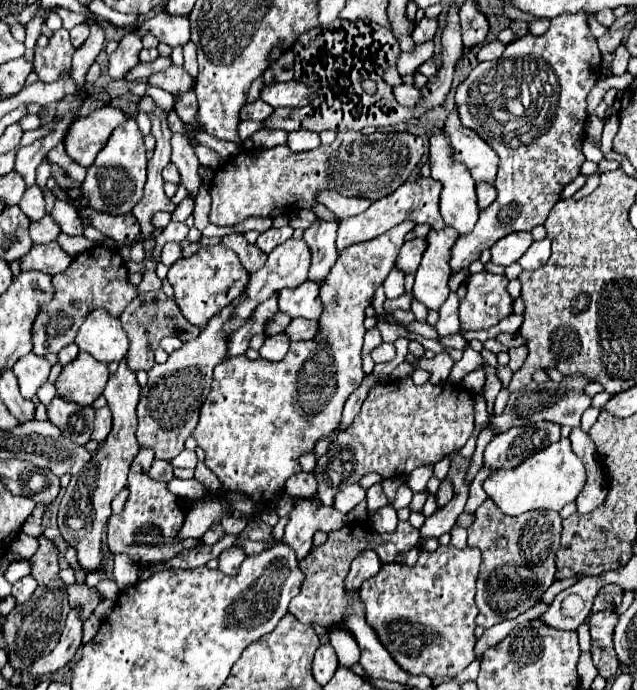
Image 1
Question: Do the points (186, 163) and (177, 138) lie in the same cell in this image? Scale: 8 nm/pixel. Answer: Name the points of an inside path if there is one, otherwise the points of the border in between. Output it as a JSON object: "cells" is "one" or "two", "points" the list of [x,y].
{"cells":"one","points":[[180,161]]}

